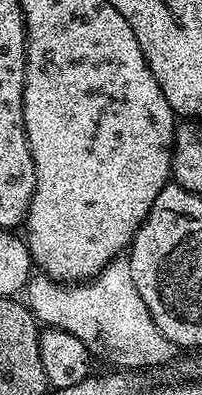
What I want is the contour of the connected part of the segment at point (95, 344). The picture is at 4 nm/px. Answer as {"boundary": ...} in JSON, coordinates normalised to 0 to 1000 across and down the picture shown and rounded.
{"boundary":[[[604,646],[579,651],[554,666],[520,678],[480,701],[460,704],[455,711],[411,711],[396,716],[307,716],[292,711],[257,711],[243,701],[218,696],[163,696],[144,704],[144,716],[134,724],[134,770],[149,782],[163,785],[163,800],[183,805],[188,815],[208,825],[252,833],[307,833],[312,838],[351,838],[351,848],[371,848],[371,858],[396,858],[411,866],[411,878],[431,878],[441,891],[460,896],[465,906],[485,916],[545,914],[545,927],[574,929],[599,939],[663,939],[658,934],[757,934],[772,924],[817,924],[837,911],[851,916],[861,906],[881,901],[886,894],[881,876],[847,868],[847,858],[827,858],[827,848],[807,848],[807,838],[787,838],[787,828],[767,828],[767,810],[748,803],[743,787],[728,782],[718,767],[708,767],[708,754],[688,747],[688,734],[668,727],[668,714],[649,701],[649,676],[639,673],[634,648]]]}

